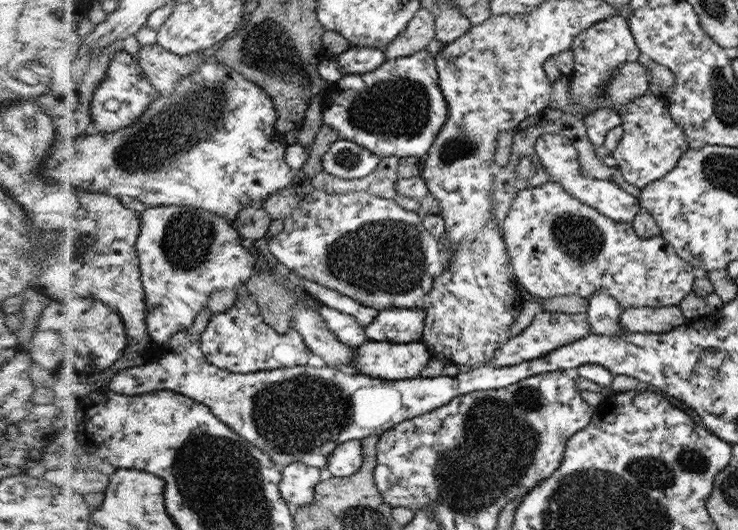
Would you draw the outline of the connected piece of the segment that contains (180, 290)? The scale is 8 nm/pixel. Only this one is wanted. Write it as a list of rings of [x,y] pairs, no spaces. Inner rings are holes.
[[[162,205],[159,207],[150,207],[142,212],[141,220],[143,221],[143,231],[141,232],[141,237],[137,247],[139,248],[140,258],[143,262],[143,283],[147,292],[147,302],[148,302],[148,326],[149,332],[153,336],[157,344],[167,343],[172,337],[176,336],[179,332],[189,329],[198,314],[202,310],[208,308],[208,302],[210,302],[210,296],[216,292],[216,290],[222,290],[223,288],[240,288],[243,284],[247,286],[247,282],[256,273],[256,256],[250,250],[250,247],[245,243],[244,236],[241,234],[235,224],[228,218],[219,215],[217,212],[212,212],[211,210],[205,208],[192,207],[190,205]]]

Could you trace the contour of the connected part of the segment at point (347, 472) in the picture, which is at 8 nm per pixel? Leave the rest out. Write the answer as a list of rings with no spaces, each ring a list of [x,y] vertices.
[[[350,440],[331,452],[326,468],[333,478],[345,478],[358,472],[362,463],[361,440]]]

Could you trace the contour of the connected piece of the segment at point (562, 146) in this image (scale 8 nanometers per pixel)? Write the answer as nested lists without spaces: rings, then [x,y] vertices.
[[[553,134],[540,135],[536,139],[535,150],[542,166],[544,166],[544,170],[552,176],[554,183],[559,183],[572,196],[583,201],[590,208],[595,208],[600,214],[612,220],[630,223],[635,220],[634,216],[638,215],[638,210],[641,210],[639,200],[634,200],[634,196],[628,194],[628,192],[622,190],[622,188],[613,182],[606,184],[606,182],[600,182],[600,179],[596,177],[583,175],[581,173],[579,152],[569,138]]]

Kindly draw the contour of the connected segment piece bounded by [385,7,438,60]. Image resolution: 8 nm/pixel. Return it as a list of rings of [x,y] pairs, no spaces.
[[[421,7],[415,19],[408,24],[408,28],[400,32],[385,48],[387,60],[416,55],[416,52],[424,51],[437,35],[435,18],[430,11]]]

